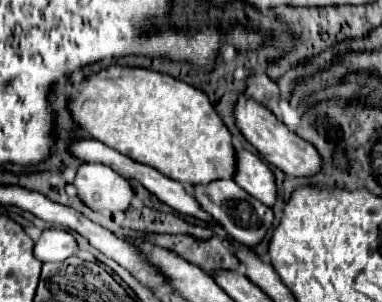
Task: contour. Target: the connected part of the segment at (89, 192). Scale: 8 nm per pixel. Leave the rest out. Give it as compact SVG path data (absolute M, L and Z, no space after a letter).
M81 164L75 176L77 196L85 206L109 216L125 214L135 196L129 180L105 164Z

